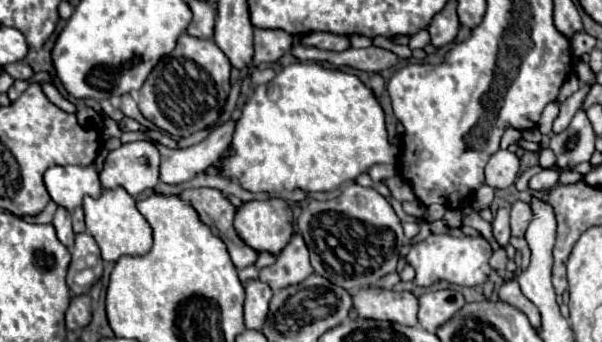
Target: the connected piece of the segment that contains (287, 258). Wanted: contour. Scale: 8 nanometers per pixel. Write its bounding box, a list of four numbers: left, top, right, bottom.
[260,234,312,292]

